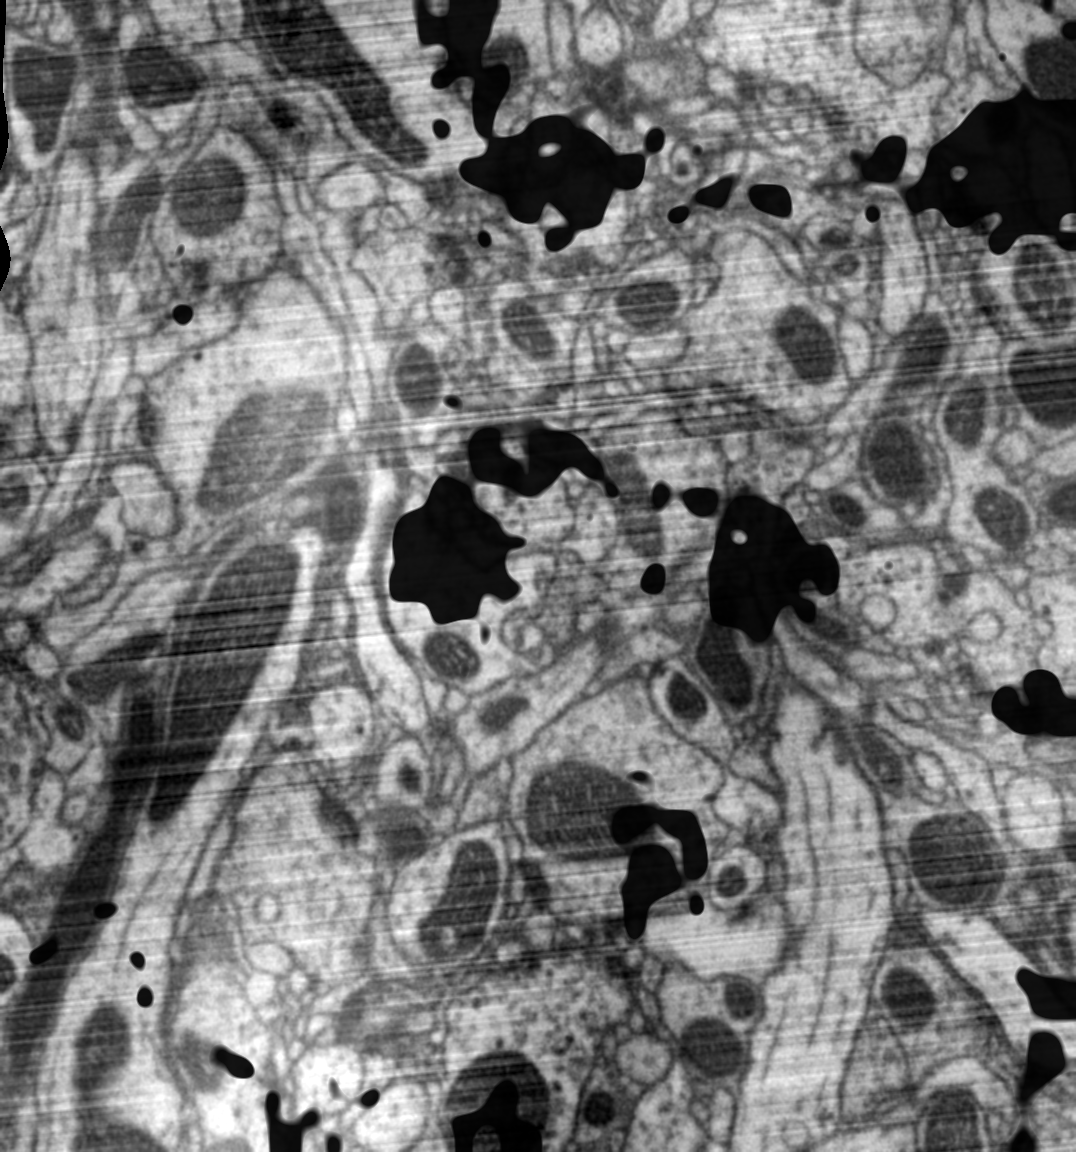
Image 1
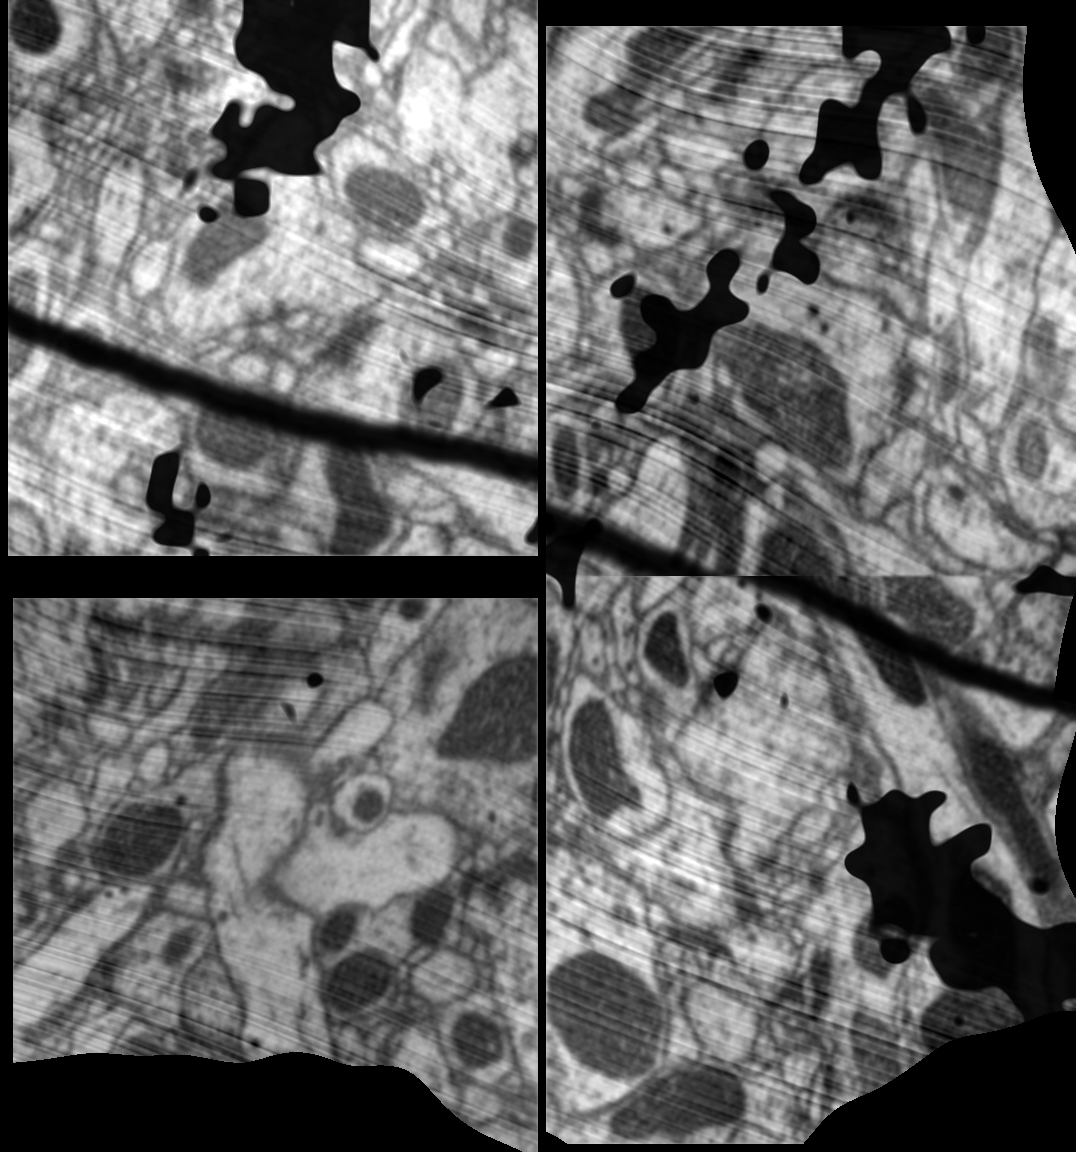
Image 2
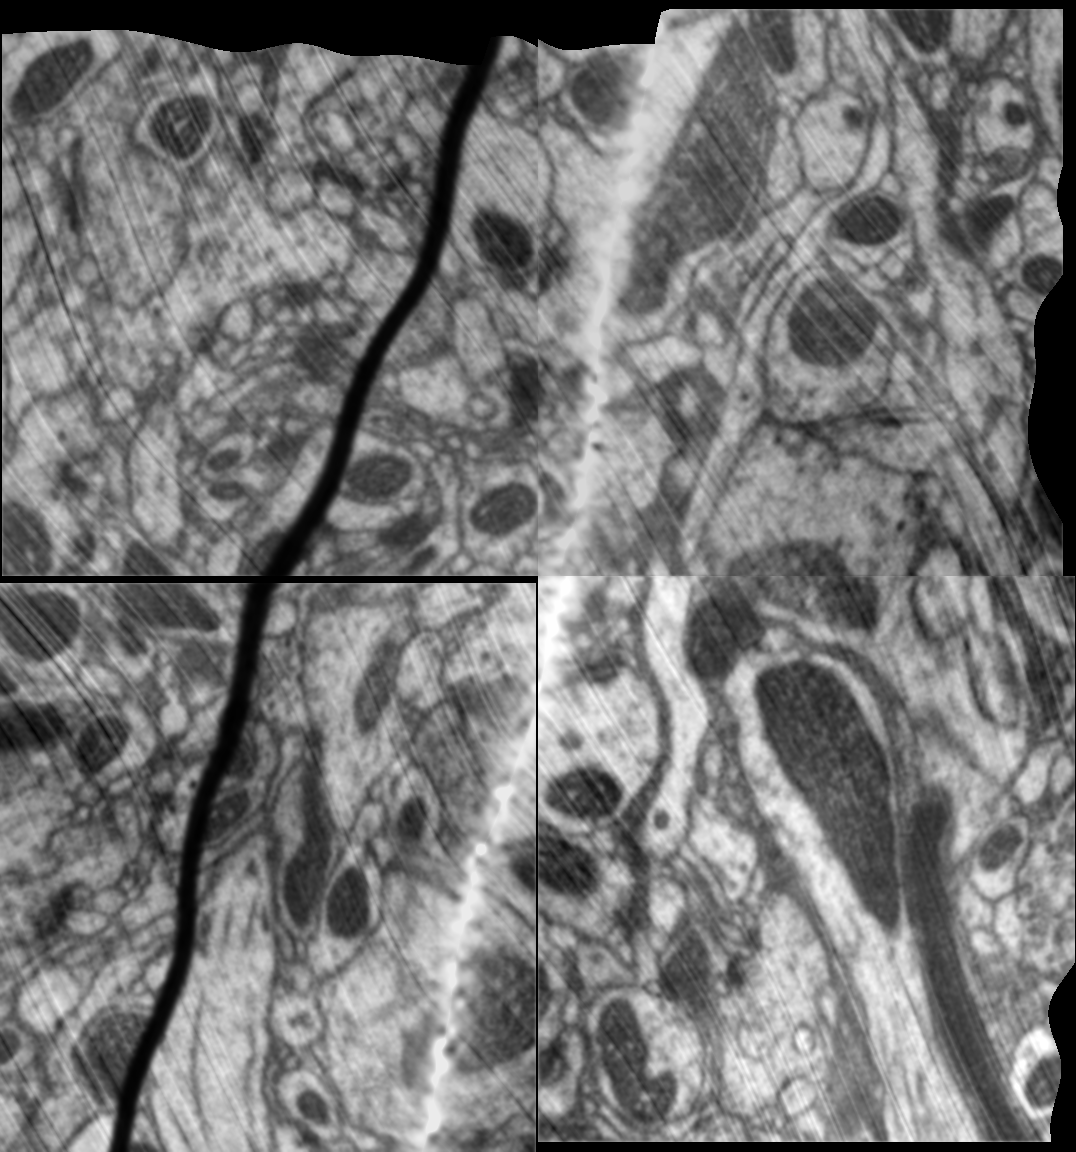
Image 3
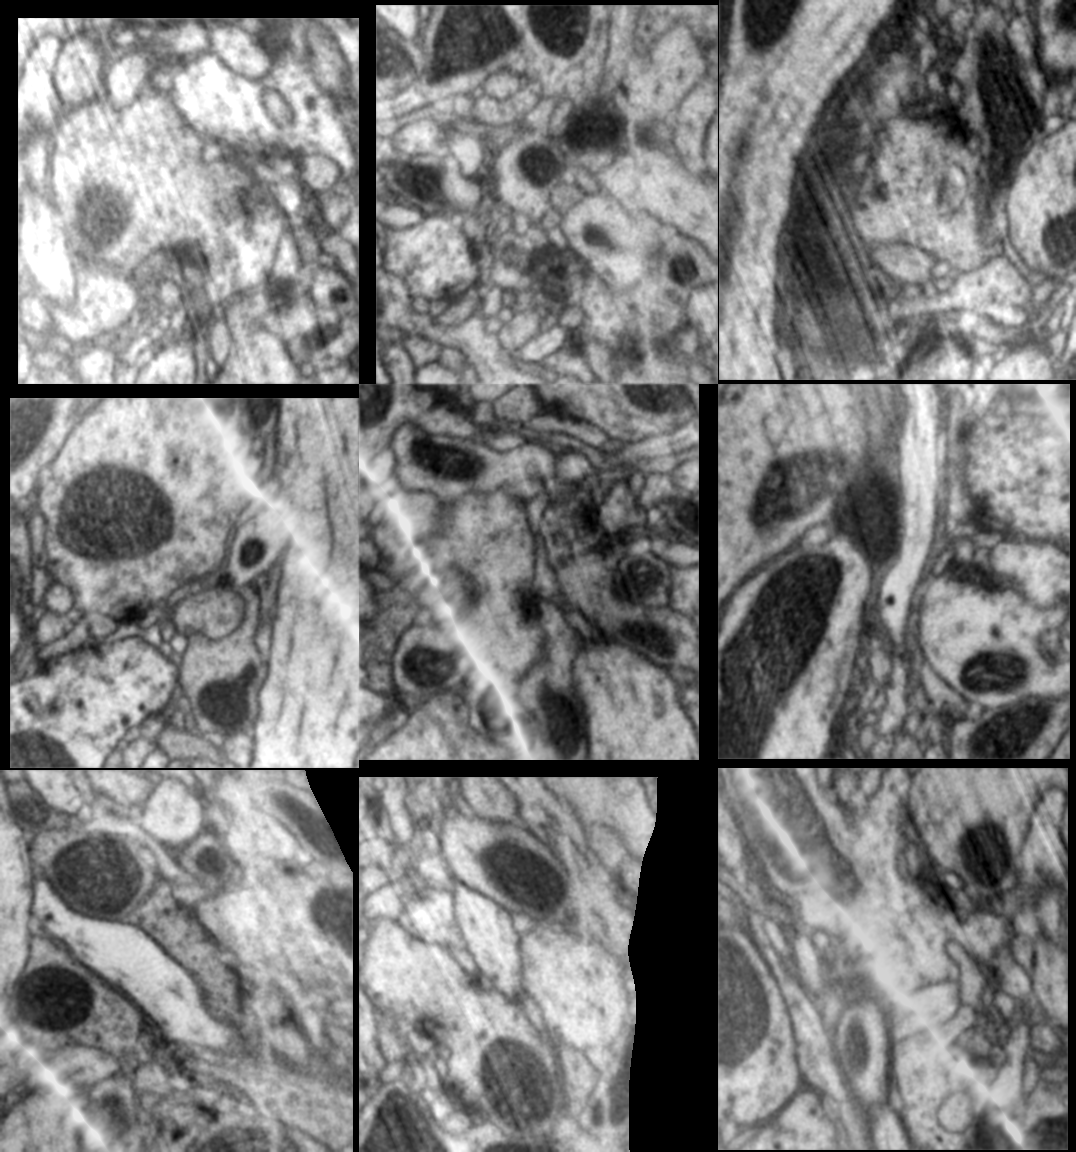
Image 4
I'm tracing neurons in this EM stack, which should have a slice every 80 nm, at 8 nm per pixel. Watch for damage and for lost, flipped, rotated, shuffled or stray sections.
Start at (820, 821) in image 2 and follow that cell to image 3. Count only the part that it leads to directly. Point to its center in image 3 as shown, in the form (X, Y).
(798, 1095)

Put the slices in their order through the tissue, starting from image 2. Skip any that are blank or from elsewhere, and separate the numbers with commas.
2, 1, 3, 4

